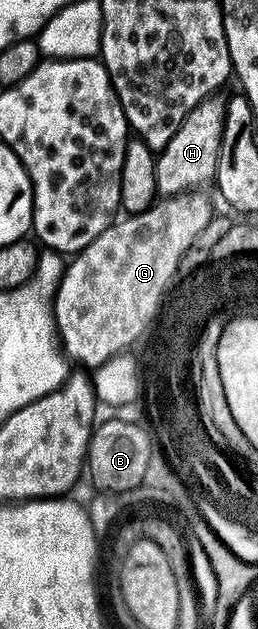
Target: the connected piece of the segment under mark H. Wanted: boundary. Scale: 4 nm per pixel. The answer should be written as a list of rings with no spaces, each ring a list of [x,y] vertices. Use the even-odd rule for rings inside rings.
[[[216,95],[207,97],[177,127],[177,135],[169,139],[165,148],[158,150],[155,159],[157,187],[164,198],[177,197],[181,193],[202,190],[203,185],[210,186],[215,179],[217,159],[221,151],[221,139],[225,131],[225,111],[227,97]]]

